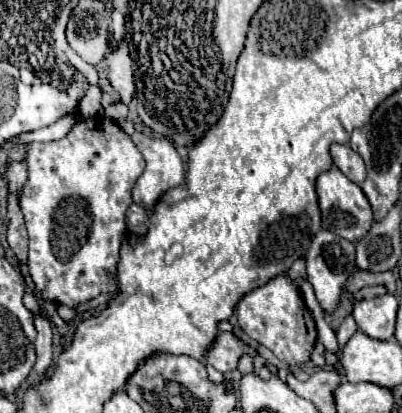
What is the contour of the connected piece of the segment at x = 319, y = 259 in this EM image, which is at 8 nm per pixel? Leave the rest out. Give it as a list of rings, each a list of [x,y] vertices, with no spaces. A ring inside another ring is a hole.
[[[321,229],[315,235],[305,259],[307,259],[307,281],[313,285],[323,311],[333,311],[339,303],[341,291],[349,275],[355,271],[355,245],[343,237],[337,237],[327,229]]]

